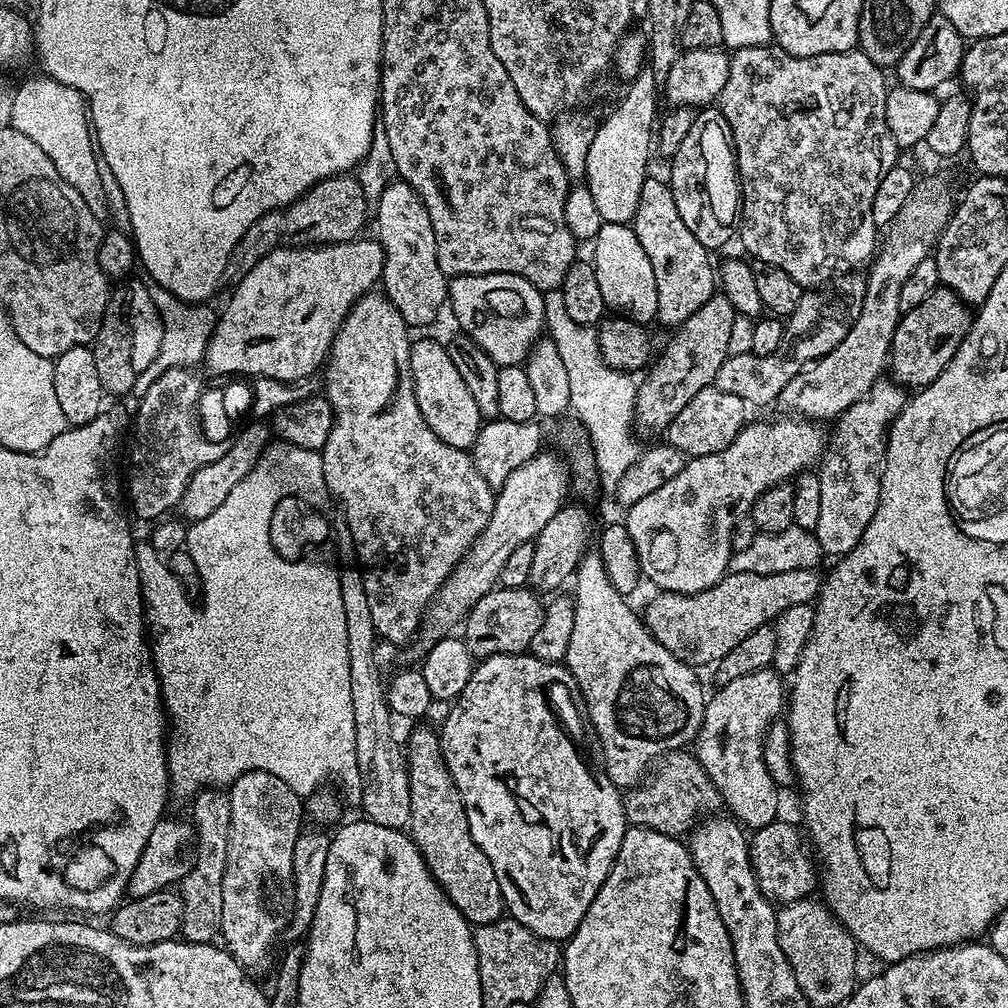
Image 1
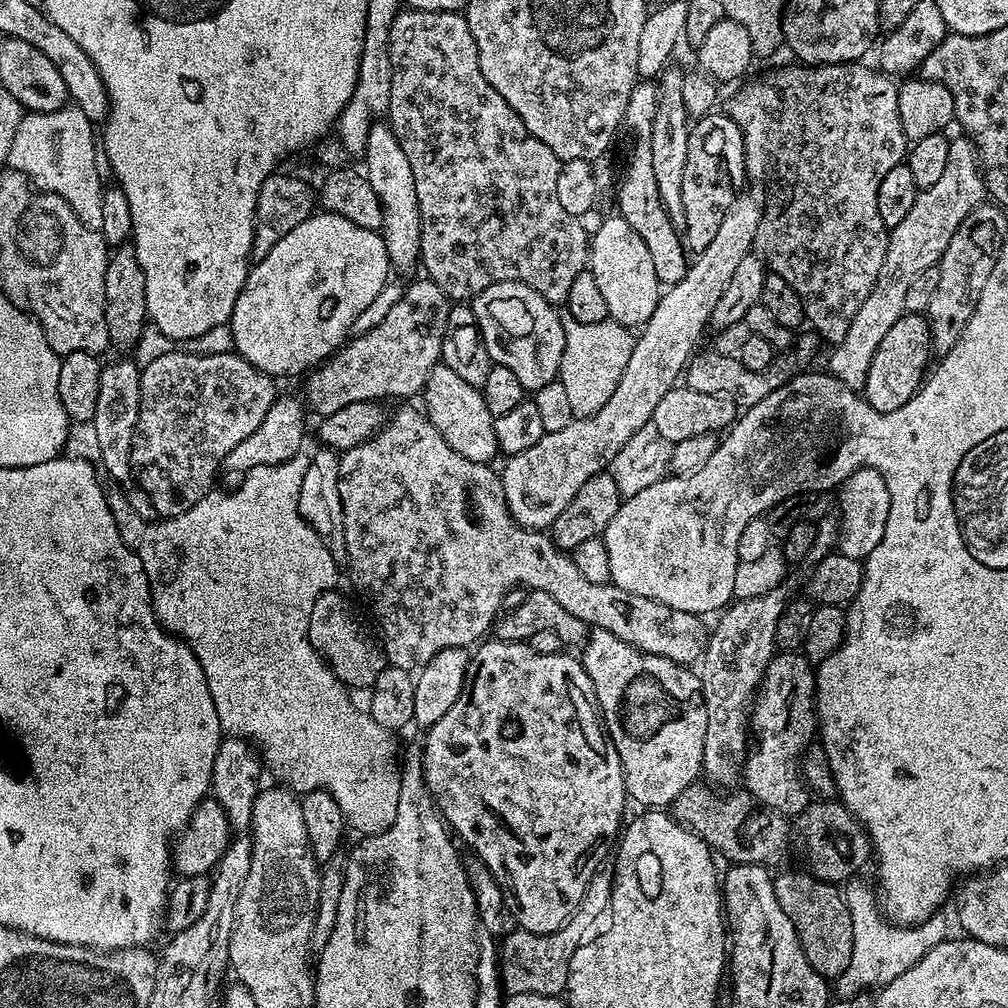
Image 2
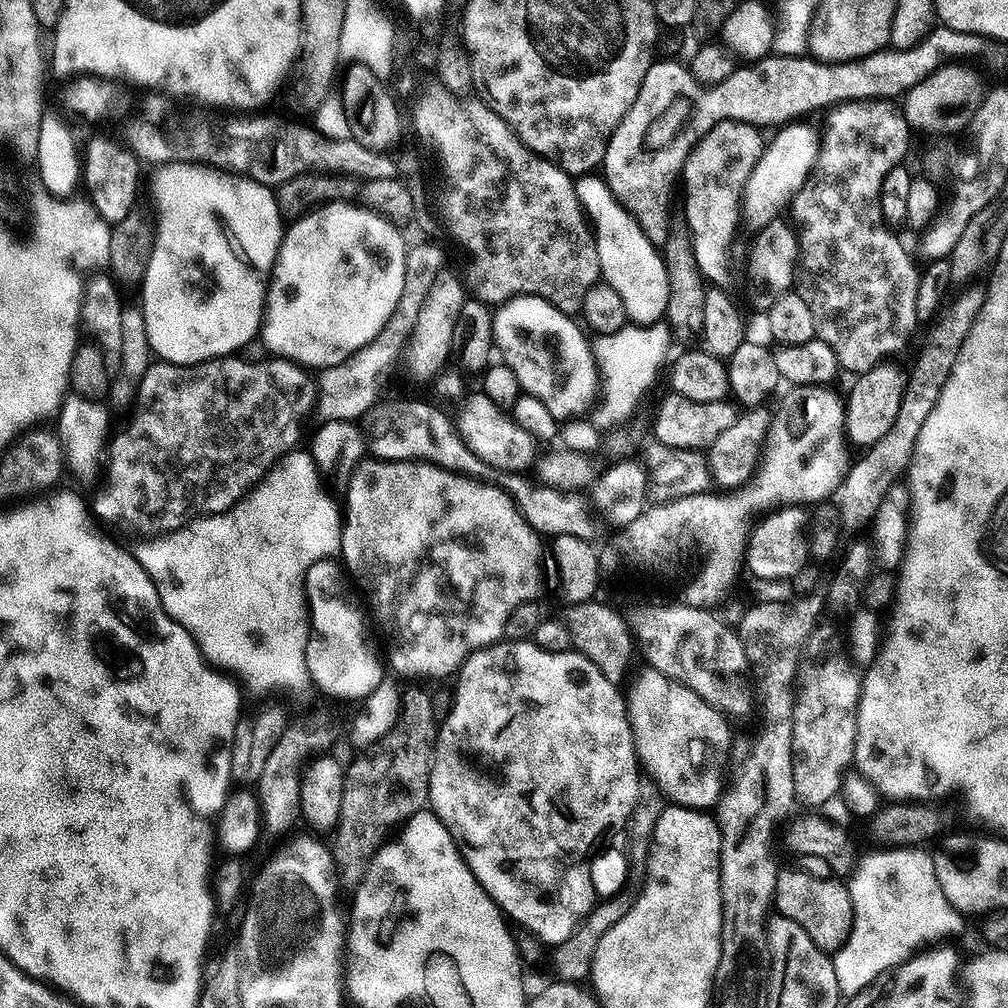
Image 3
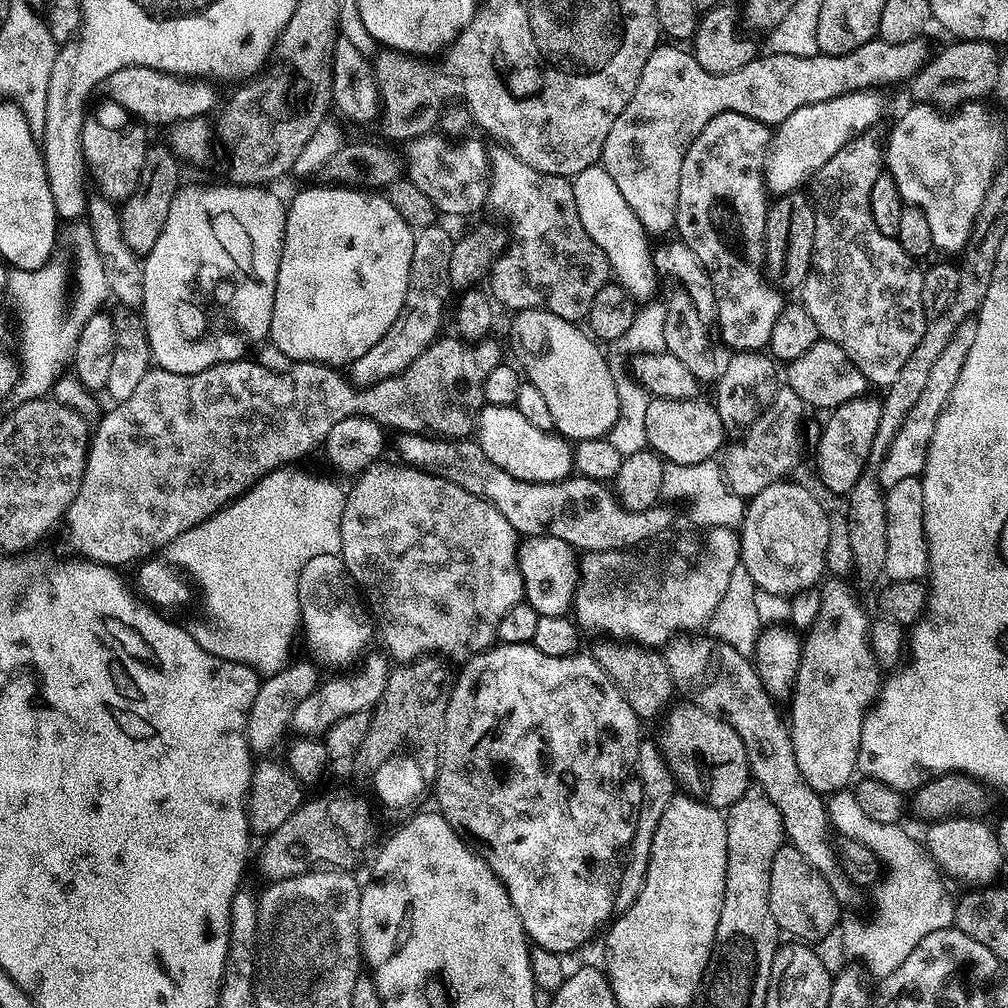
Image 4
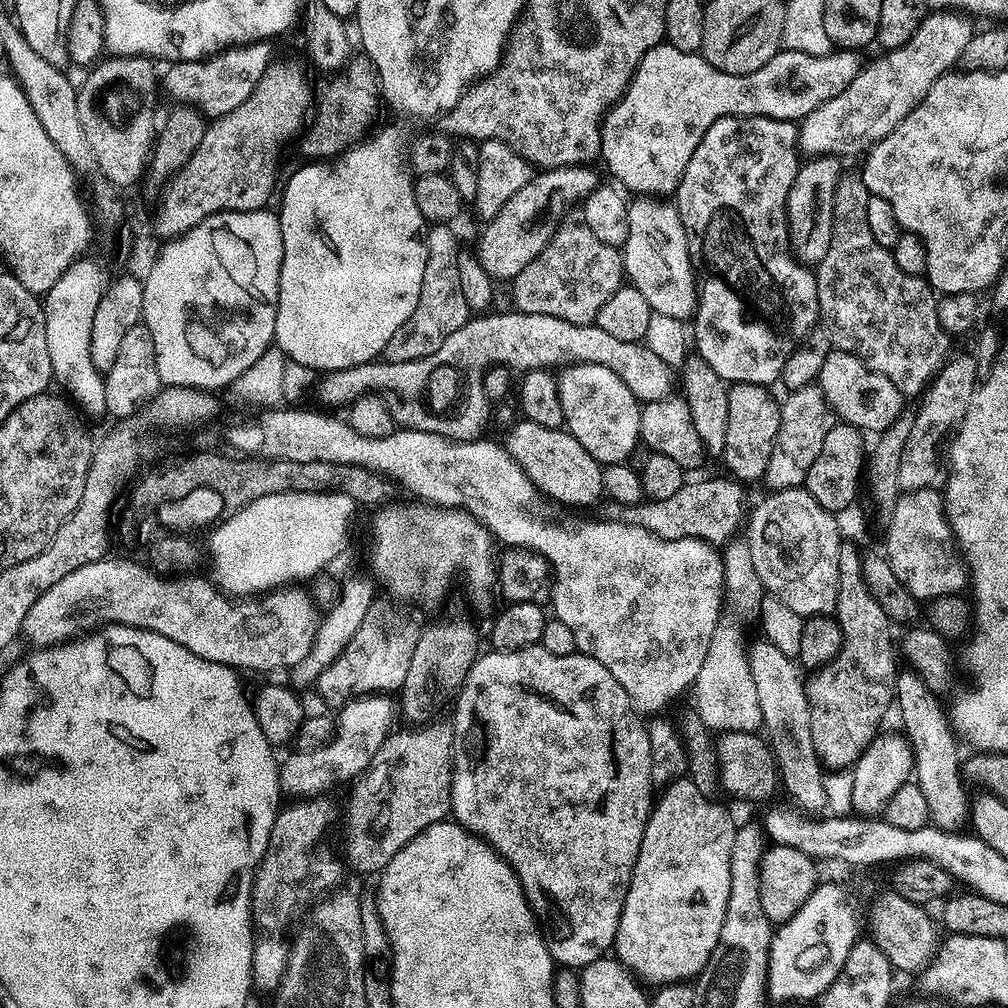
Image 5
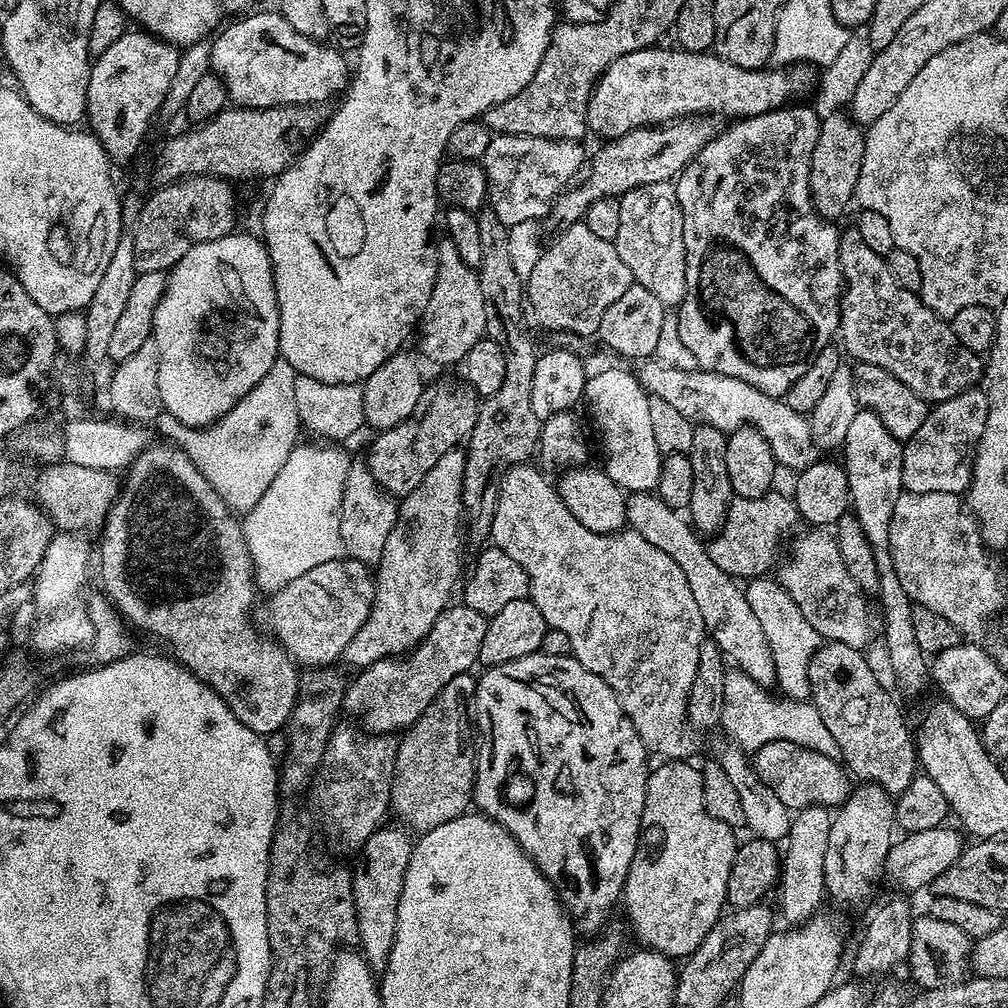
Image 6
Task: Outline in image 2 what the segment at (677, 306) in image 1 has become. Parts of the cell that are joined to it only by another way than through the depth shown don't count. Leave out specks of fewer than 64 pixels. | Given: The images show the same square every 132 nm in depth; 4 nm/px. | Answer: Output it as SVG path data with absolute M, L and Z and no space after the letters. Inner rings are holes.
M652 82L637 83L636 89L630 94L628 103L628 115L626 117L627 127L632 127L632 132L637 136L636 145L632 148L632 153L628 156L628 165L624 168L624 177L620 180L620 193L616 200L620 203L618 214L646 242L646 250L650 250L650 258L654 262L654 274L658 274L661 285L671 286L677 284L686 274L690 263L689 253L686 251L686 245L682 239L681 233L672 225L666 210L662 206L662 198L658 198L658 181L654 178L654 165L650 162L650 142L648 139L652 134L652 119L656 117L656 102L658 99L658 88Z

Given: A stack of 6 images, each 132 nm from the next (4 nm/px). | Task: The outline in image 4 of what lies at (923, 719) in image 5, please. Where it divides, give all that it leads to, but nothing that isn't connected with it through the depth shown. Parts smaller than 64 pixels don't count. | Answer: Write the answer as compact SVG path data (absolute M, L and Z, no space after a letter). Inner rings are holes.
M945 816L931 821L925 827L928 829L924 832L924 838L922 837L923 847L945 877L953 876L968 884L964 886L984 886L1006 864L995 831L991 827L987 828L984 823L983 819L970 816Z

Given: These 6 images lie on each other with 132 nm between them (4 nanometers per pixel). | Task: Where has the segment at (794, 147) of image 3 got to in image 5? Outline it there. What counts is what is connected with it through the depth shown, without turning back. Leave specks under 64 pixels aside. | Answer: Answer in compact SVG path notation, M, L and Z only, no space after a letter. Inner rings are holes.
M936 10L925 16L914 34L902 46L885 51L884 56L861 67L859 74L834 98L799 121L799 147L812 156L859 157L877 144L938 82L940 76L961 63L974 27L967 15L956 10Z

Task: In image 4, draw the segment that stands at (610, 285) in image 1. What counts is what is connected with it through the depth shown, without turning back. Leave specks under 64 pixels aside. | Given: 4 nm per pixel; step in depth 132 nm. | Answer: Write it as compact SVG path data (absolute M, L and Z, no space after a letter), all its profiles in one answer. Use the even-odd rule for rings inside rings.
M595 164L571 177L571 181L574 202L578 202L578 218L582 218L582 226L586 226L586 234L594 238L598 250L606 254L612 276L636 301L651 301L657 295L658 273L656 263L652 261L650 244L648 248L650 236L644 231L642 222L638 222L634 210L630 210L626 198L622 198L614 178L610 178L608 171L600 164Z

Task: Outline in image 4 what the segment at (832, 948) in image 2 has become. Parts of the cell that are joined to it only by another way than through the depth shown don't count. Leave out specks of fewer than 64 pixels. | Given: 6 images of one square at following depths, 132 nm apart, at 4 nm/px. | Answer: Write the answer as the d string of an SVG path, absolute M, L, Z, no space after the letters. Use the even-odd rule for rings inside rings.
M785 843L776 848L770 866L770 914L774 914L774 922L780 927L781 933L790 935L800 942L813 942L828 936L832 927L841 923L842 906L834 898L826 878L798 854L795 846Z

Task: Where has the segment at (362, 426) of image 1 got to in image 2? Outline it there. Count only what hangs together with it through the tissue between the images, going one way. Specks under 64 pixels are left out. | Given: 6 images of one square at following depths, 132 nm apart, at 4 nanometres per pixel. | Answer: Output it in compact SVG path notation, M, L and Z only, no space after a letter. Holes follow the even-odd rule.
M419 407L417 408L400 408L393 416L391 413L390 419L376 435L358 446L347 449L340 456L338 483L340 483L340 504L344 507L342 523L344 541L348 551L346 560L347 563L352 563L356 584L360 587L361 594L368 599L368 604L372 607L372 616L376 619L381 634L384 635L382 652L389 665L416 670L430 662L434 655L438 654L440 650L446 650L447 647L467 649L469 646L475 645L485 635L483 632L487 628L489 631L495 625L505 607L504 599L507 598L508 591L515 584L525 584L525 589L545 592L558 598L558 602L562 602L562 606L566 606L566 610L570 610L570 614L582 618L585 624L610 630L612 634L622 638L627 644L641 648L644 652L670 658L676 664L685 666L695 665L703 657L704 649L708 647L709 633L706 628L704 632L705 621L701 617L690 614L686 610L674 610L670 606L662 606L662 602L654 602L654 598L642 598L642 594L630 594L630 590L622 590L611 582L607 584L590 582L590 578L586 578L586 574L582 574L582 570L578 570L575 559L556 547L551 535L540 530L523 528L516 522L508 509L501 473L497 469L495 472L495 467L470 462L470 458L462 458L462 454L458 454L458 450L451 448L446 442L446 438L442 438L442 434L438 434L436 427L428 421L427 415Z

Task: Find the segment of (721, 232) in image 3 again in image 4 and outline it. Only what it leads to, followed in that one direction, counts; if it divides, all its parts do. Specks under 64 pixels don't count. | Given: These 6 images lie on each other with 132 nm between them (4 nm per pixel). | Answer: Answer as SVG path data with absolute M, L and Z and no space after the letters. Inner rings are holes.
M723 112L708 123L706 130L702 130L698 138L694 138L682 162L675 231L679 239L690 246L690 250L694 250L694 254L708 271L716 299L715 327L720 327L721 338L736 354L759 353L769 347L771 331L786 307L786 300L778 300L781 289L773 281L773 285L768 281L770 276L766 270L746 270L744 256L748 256L748 252L744 248L728 248L730 254L726 254L724 246L718 244L708 224L708 208L714 198L720 196L720 192L726 192L726 178L758 180L758 172L766 172L773 137L774 132L769 125L746 114Z

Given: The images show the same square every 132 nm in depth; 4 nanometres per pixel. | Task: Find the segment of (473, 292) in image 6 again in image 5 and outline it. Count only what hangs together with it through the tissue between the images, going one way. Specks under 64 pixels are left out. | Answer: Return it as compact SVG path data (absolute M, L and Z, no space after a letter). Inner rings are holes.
M432 224L427 229L426 242L426 274L422 274L422 294L414 314L386 342L382 353L383 359L390 362L410 362L418 358L426 358L434 354L454 334L454 330L461 328L470 319L470 309L462 294L462 285L458 279L458 254L462 251L462 244L456 241L448 224Z

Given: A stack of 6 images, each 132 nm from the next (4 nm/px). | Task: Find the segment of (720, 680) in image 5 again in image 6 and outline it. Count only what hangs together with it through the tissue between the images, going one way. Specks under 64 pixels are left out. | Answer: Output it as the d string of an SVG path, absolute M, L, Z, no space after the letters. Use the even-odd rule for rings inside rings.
M729 671L724 679L724 704L721 729L735 740L746 752L755 752L769 742L790 741L804 749L816 753L837 757L839 748L833 734L822 720L821 712L809 701L790 700L774 697L772 692L754 682L748 675L738 671Z

